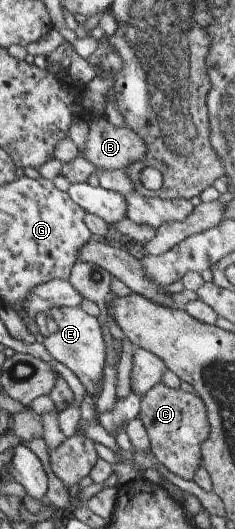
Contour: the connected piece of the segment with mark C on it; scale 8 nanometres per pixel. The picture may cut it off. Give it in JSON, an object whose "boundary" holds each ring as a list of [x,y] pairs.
{"boundary":[[[157,383],[142,394],[138,415],[147,433],[150,451],[156,460],[175,476],[191,480],[195,470],[202,465],[200,446],[210,429],[203,401],[192,393]]]}

